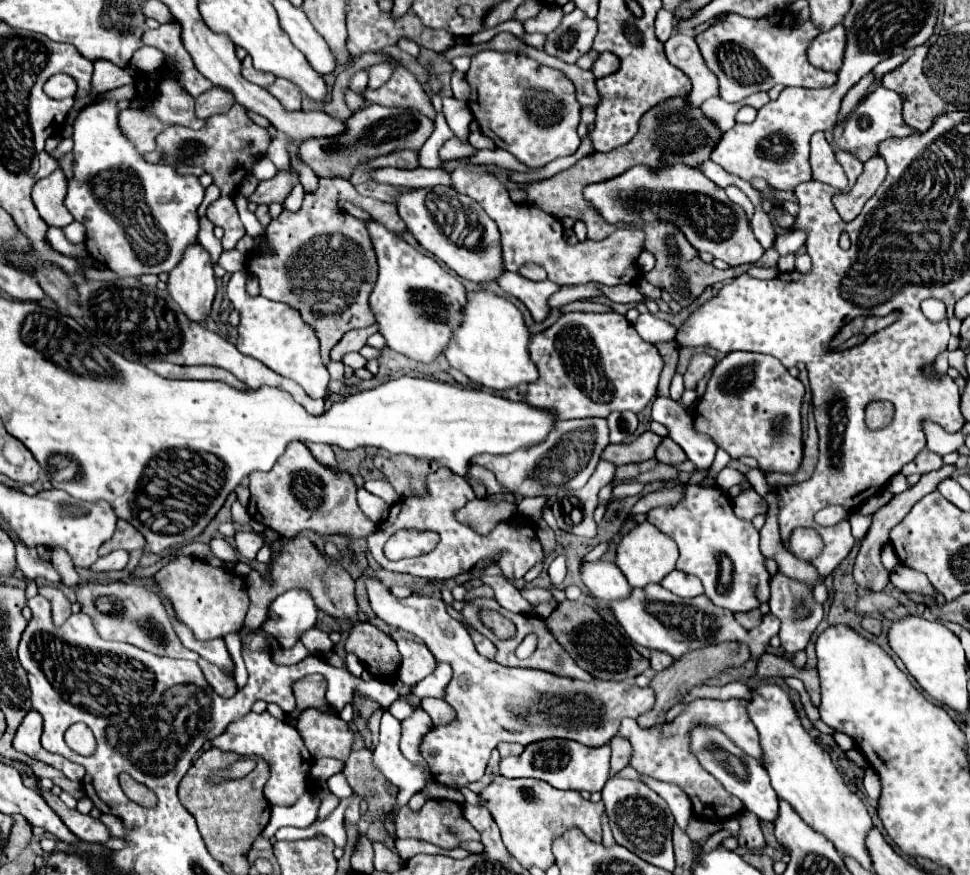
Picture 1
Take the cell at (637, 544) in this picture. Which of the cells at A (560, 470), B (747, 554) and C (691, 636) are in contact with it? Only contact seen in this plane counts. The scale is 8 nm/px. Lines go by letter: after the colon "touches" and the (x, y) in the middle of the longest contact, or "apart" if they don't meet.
A: apart
B: touches (668, 537)
C: touches (646, 586)

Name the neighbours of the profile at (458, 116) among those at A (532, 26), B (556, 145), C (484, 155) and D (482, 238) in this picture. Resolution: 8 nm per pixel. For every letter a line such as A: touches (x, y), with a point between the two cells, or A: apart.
A: apart
B: touches (469, 110)
C: apart
D: apart

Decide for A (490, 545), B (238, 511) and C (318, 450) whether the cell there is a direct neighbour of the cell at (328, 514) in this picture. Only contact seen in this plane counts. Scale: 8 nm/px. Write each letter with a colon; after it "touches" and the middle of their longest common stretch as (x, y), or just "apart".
A: touches (373, 531)
B: touches (249, 512)
C: touches (316, 458)

